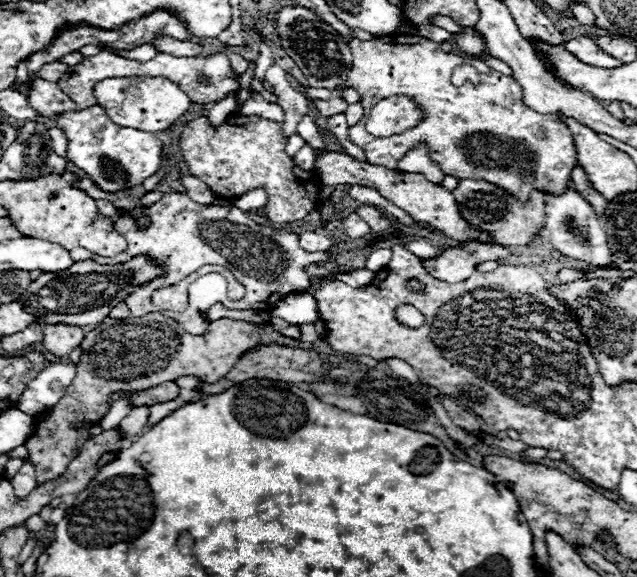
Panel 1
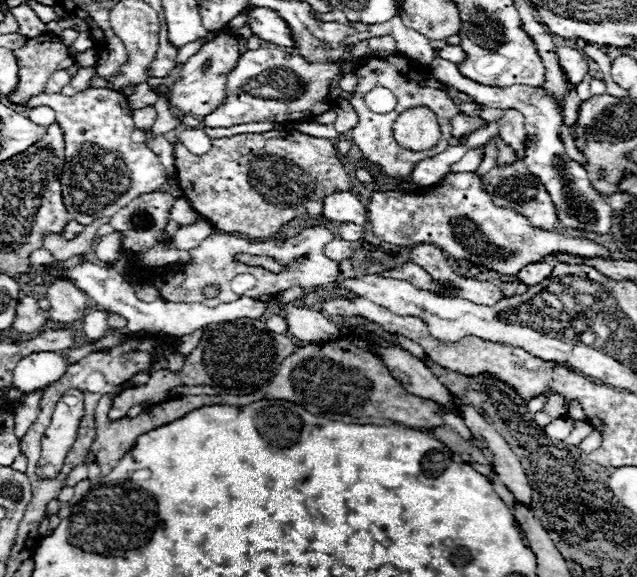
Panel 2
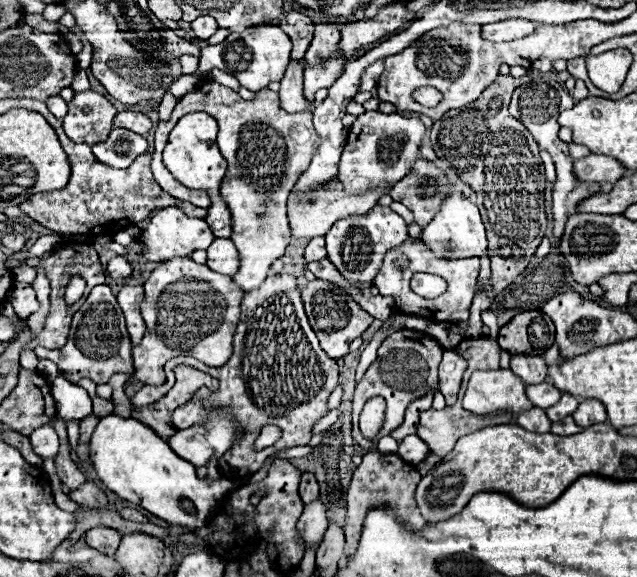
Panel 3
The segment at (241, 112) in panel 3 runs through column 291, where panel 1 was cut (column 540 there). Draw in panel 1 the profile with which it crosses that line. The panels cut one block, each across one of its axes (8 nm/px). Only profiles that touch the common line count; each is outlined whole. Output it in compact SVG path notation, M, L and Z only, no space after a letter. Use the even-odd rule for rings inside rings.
M380 36L380 38L372 38L368 42L354 38L348 42L348 46L354 56L352 68L348 72L346 82L340 88L336 88L336 92L342 92L346 86L354 86L360 92L360 104L364 106L364 118L370 114L370 110L380 100L384 100L388 96L402 96L402 94L414 96L426 108L426 120L420 126L410 128L404 134L396 134L396 136L388 136L388 138L376 138L370 132L366 132L364 118L358 124L350 126L348 134L358 146L362 146L366 150L368 164L396 170L398 160L404 158L408 150L412 150L424 142L428 146L430 160L436 162L446 176L454 176L458 180L468 178L468 180L490 182L490 184L506 190L520 202L528 202L532 190L550 192L554 196L560 196L568 190L570 172L576 168L576 162L578 162L574 138L572 138L566 122L560 120L560 116L538 114L532 108L528 108L522 102L522 90L514 78L508 78L508 76L492 70L490 66L486 66L486 62L482 62L478 58L466 58L460 52L446 54L444 50L440 50L438 44L434 44L422 36ZM462 64L470 64L478 70L478 74L480 74L478 86L466 84L466 86L456 88L450 82L452 70Z

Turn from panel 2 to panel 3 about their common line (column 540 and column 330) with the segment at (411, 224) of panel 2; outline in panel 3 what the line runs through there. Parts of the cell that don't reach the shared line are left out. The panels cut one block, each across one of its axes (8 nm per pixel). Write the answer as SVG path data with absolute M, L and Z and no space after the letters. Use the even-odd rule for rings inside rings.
M374 206L370 212L360 216L348 216L338 220L326 234L328 260L340 270L340 274L350 282L372 282L382 266L388 250L398 248L408 240L408 224L404 218L386 206Z

